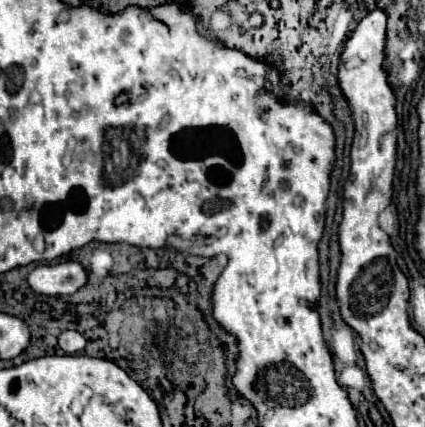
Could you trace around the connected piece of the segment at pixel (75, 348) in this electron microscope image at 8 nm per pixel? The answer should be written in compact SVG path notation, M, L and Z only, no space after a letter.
M63 330L59 336L59 346L67 352L67 354L77 354L85 348L85 338L77 332L77 330Z

